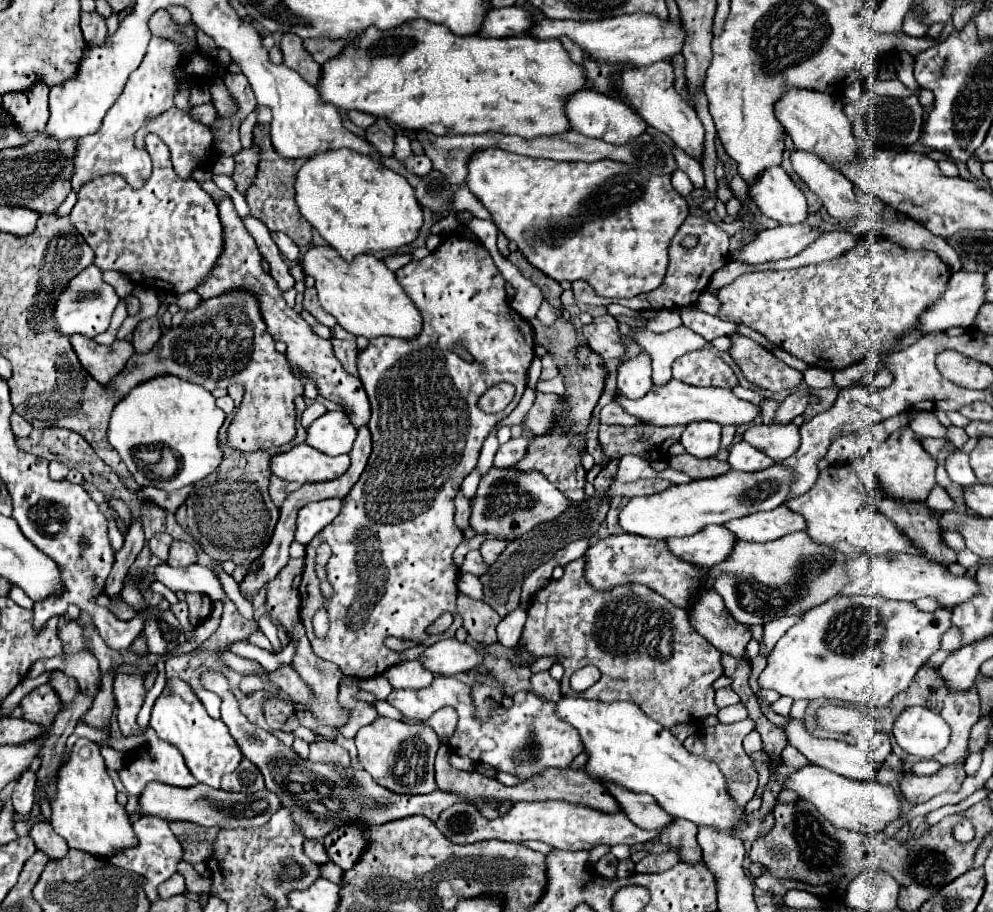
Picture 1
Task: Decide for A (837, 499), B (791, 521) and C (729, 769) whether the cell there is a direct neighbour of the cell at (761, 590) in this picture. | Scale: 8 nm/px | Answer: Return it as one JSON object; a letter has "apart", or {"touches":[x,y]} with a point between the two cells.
{"A":{"touches":[823,544]},"B":{"touches":[770,540]},"C":"apart"}

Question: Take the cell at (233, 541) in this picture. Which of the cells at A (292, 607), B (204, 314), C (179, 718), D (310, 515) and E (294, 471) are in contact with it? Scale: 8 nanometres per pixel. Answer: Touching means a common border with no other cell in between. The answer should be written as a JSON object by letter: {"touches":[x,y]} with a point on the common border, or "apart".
{"A":"apart","B":{"touches":[239,409]},"C":"apart","D":"apart","E":{"touches":[280,452]}}

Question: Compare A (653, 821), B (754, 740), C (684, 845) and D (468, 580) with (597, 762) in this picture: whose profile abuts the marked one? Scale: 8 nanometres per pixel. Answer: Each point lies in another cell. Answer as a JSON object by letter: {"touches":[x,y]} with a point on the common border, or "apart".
{"A":{"touches":[644,793]},"B":"apart","C":{"touches":[687,820]},"D":"apart"}

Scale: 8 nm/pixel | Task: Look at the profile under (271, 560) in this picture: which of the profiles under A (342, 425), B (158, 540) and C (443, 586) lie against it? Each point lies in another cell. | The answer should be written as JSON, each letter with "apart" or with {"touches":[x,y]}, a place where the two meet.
{"A":{"touches":[353,441]},"B":"apart","C":{"touches":[366,462]}}

